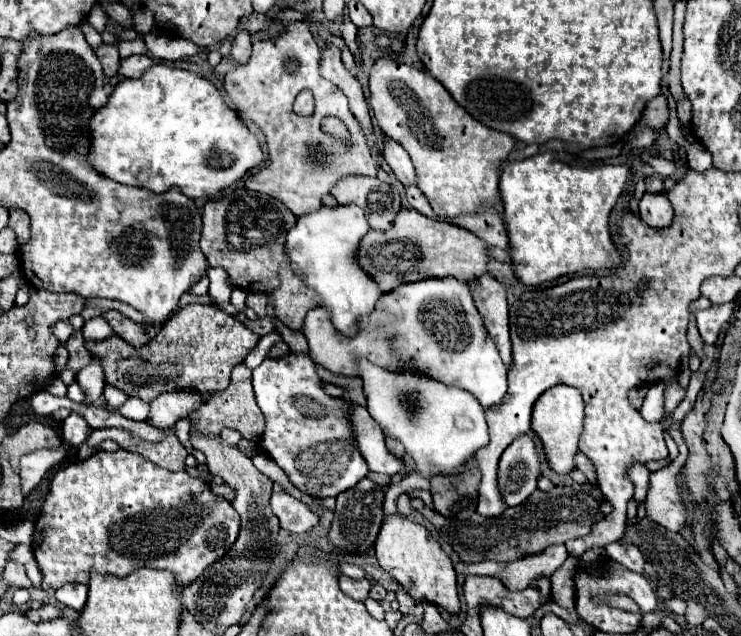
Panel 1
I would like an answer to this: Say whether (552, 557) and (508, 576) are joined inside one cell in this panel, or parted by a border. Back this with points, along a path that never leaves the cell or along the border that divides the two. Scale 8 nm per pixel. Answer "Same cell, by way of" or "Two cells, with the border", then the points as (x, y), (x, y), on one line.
Same cell, by way of (530, 572)

